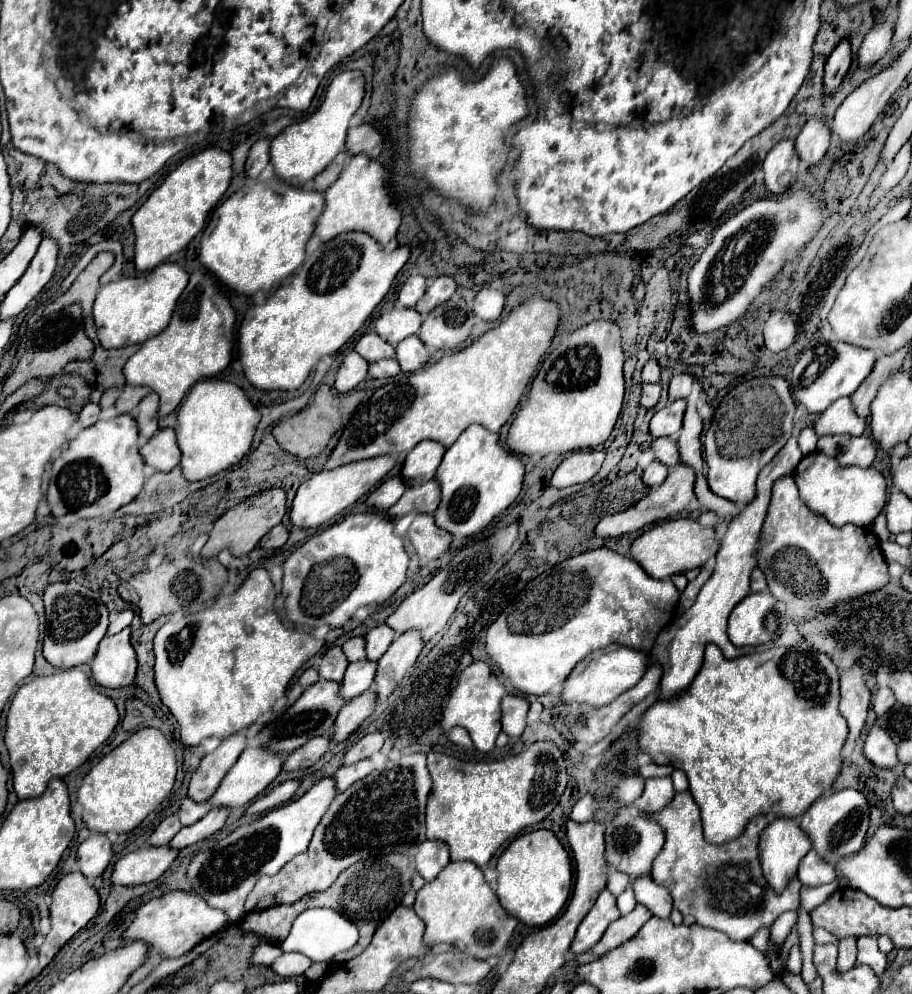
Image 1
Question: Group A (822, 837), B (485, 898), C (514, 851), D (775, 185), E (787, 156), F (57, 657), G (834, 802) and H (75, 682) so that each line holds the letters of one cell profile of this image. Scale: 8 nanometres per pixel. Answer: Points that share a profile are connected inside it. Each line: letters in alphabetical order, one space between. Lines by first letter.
A G
B
C
D E
F
H

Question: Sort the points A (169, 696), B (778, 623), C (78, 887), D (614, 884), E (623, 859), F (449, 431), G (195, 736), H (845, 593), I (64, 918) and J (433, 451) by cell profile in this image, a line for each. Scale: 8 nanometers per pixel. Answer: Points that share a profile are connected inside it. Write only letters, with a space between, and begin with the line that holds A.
A G
B
C I
D
E
F
H
J

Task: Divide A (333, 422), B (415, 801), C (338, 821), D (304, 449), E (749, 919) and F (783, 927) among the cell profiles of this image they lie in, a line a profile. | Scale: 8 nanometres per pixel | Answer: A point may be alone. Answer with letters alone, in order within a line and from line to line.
A D
B C
E
F

